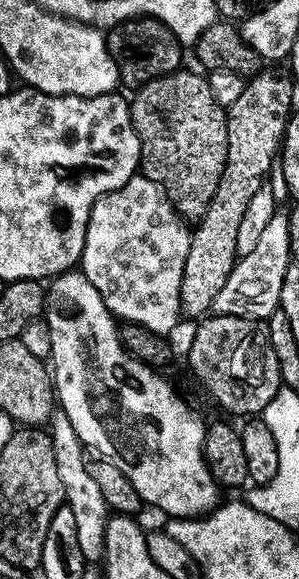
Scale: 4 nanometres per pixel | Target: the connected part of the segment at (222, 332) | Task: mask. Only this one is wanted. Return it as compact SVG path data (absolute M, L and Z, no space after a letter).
M210 314L201 321L190 340L190 368L194 376L206 387L206 392L226 412L234 416L250 418L262 413L276 398L278 389L283 387L280 362L276 362L276 350L268 338L268 330L261 320L248 317L232 317Z

